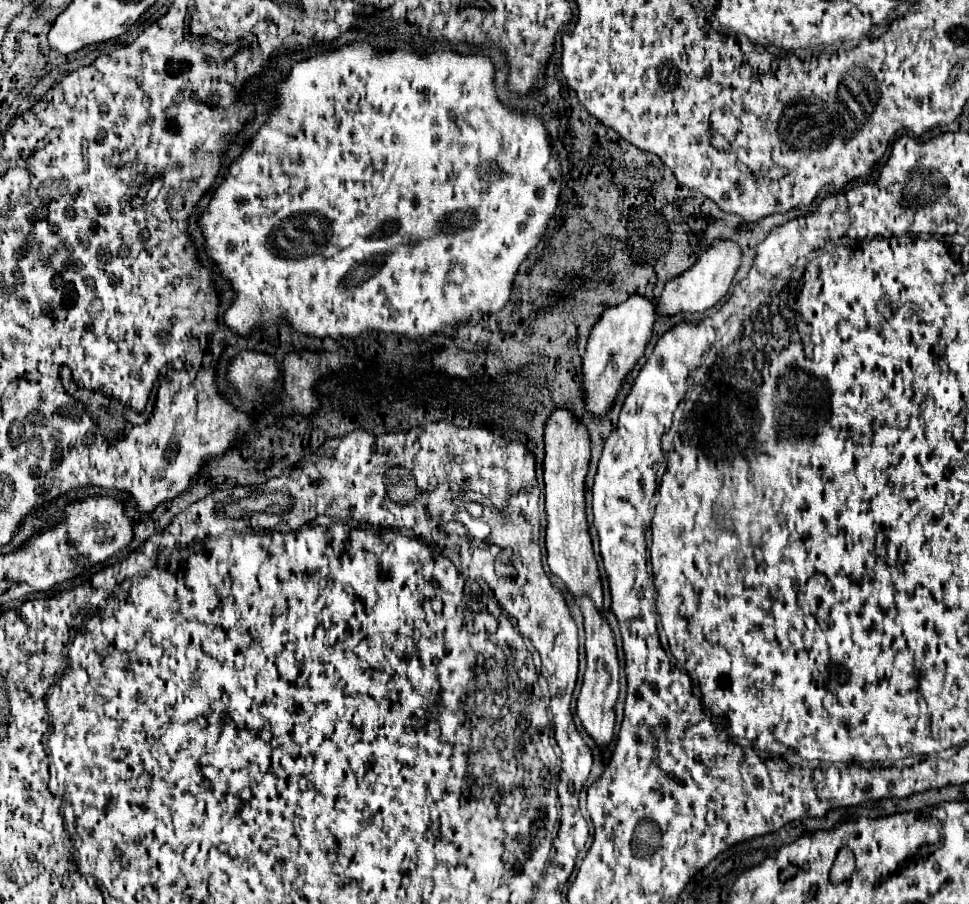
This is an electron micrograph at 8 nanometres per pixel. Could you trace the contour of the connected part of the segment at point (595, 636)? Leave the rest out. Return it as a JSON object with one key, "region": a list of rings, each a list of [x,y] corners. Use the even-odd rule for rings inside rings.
{"region":[[[580,600],[580,608],[584,614],[584,628],[586,628],[586,672],[584,672],[584,684],[578,696],[578,718],[588,732],[588,736],[594,740],[598,748],[608,748],[614,738],[614,706],[618,700],[618,656],[616,656],[616,644],[612,630],[608,622],[596,612],[590,600]]]}

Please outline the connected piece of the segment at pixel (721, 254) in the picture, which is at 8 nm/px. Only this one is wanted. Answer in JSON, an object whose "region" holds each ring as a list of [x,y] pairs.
{"region":[[[720,238],[716,244],[710,244],[698,256],[698,260],[694,262],[692,268],[688,268],[684,274],[672,278],[666,284],[666,288],[660,296],[658,314],[672,316],[678,312],[706,312],[708,308],[716,306],[728,294],[728,290],[734,282],[734,276],[740,270],[740,262],[742,262],[742,250],[736,242]]]}

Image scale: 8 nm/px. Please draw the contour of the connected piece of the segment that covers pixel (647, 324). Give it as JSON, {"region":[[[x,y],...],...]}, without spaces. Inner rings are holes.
{"region":[[[632,294],[626,302],[604,310],[600,322],[594,326],[590,334],[586,356],[584,356],[584,366],[582,366],[586,402],[588,402],[588,410],[594,416],[606,416],[606,410],[612,406],[616,398],[620,382],[626,378],[626,374],[644,354],[654,334],[654,322],[656,322],[654,304],[640,294]]]}

